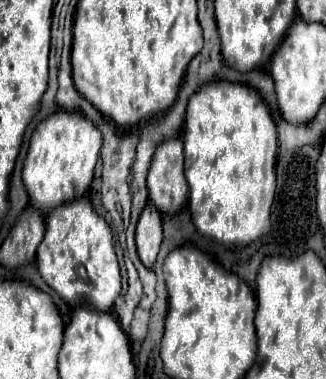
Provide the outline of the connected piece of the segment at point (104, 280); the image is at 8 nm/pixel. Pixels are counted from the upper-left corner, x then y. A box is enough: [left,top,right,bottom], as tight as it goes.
[36,196,120,312]

